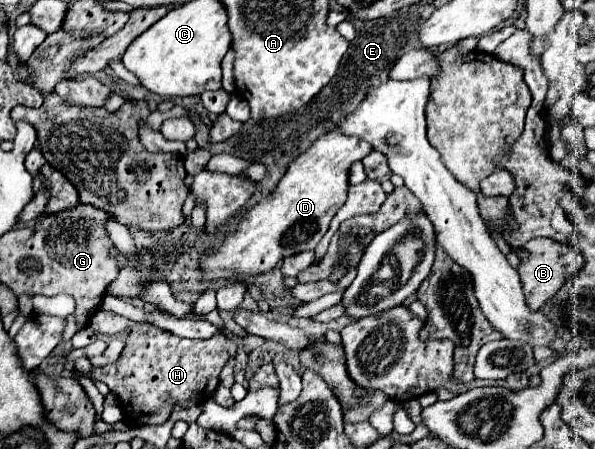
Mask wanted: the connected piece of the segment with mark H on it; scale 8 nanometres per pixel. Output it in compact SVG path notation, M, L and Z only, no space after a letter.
M134 323L120 359L102 369L94 367L92 377L104 381L120 397L126 413L124 421L130 427L160 425L170 417L174 407L198 405L212 399L220 383L220 371L232 355L236 355L236 343L222 331L208 341L194 341L154 325L144 327Z

